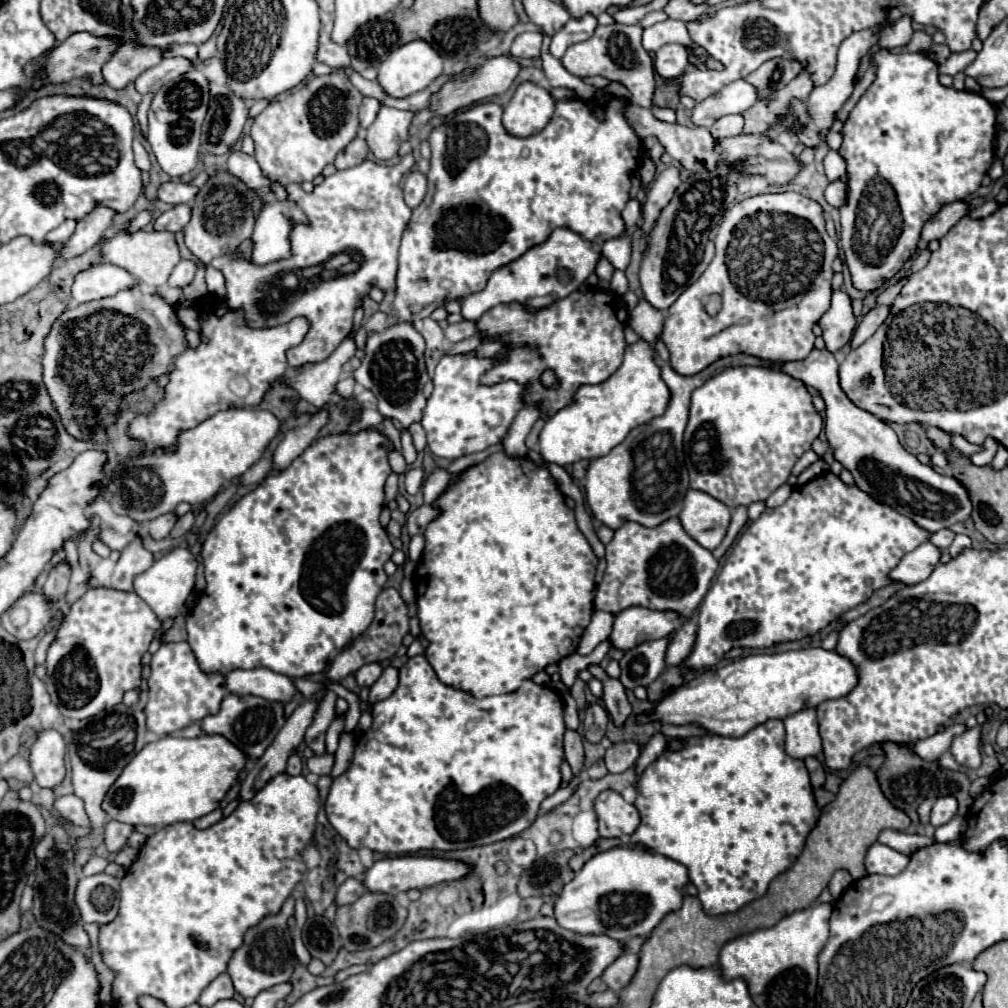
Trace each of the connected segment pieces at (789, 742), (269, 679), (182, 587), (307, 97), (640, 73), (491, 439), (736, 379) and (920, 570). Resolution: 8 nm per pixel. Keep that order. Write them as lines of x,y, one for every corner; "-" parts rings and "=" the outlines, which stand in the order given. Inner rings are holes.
802,709
784,719
786,727
786,753
796,759
814,757
822,751
818,735
818,721
814,709
=
236,669
224,675
226,689
234,695
256,695
268,701
288,703
296,693
292,679
280,673
272,673
270,669
=
172,549
170,553
156,559
150,569
146,569
144,573
140,573
134,579
134,591
150,605
150,609
156,613
156,617
160,621
164,621
168,617
176,617
180,607
184,605
184,601
188,599
188,595
194,589
196,567
198,567
198,563
188,549
=
320,75
268,105
252,125
256,161
266,177
290,183
314,181
322,169
358,135
358,105
362,95
344,75
=
598,25
594,35
584,41
572,45
564,57
560,59
562,65
576,77
606,77
608,81
622,83
630,93
632,101
640,107
650,107
654,95
654,65
650,53
642,47
642,27
640,25
=
472,353
442,357
434,373
434,393
424,409
422,427
428,437
428,447
436,457
458,459
476,451
484,451
502,441
512,419
524,407
520,401
522,385
514,381
482,387
480,377
494,365
492,359
476,359
=
728,367
722,373
718,373
716,377
710,377
702,387
698,387
692,393
692,405
690,405
690,421
684,433
684,463
688,467
688,475
690,475
690,487
704,491
708,495
712,495
714,499
722,501
724,505
728,505
730,509
736,507
748,507
750,503
756,501
766,501
768,495
786,483
788,475
792,473
794,463
802,457
802,453
806,453
812,445
812,441
822,433
824,429
824,419
822,415
816,411
816,407
812,405
812,397
806,389
806,385
802,381
796,381
794,377
788,377
788,373
780,371
780,369
770,369
770,367
=
922,543
920,547
902,557
898,567
890,571
890,579
902,581
906,585
916,585
928,579
928,573
932,573
932,569
940,563
940,557
942,551
936,545

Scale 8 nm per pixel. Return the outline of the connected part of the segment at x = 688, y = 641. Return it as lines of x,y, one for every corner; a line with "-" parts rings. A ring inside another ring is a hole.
688,619
682,623
682,627
674,633
668,651
666,651
666,665
682,665
686,661
686,657
692,653
692,647
696,643
696,621

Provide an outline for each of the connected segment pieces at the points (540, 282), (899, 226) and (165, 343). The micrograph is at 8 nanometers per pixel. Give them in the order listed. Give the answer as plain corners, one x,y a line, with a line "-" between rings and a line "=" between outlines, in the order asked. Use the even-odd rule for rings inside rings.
554,229
554,233
548,237
548,241
528,249
520,259
494,271
486,289
464,297
462,315
468,321
476,321
482,317
484,311
488,311
500,303
512,303
512,301
518,301
532,309
552,305
554,301
564,299
572,291
576,291
596,271
596,263
600,257
602,257
602,253
596,251
592,247
592,243
586,241
584,237
580,237
578,233
572,233
570,229
=
880,49
874,53
872,59
878,65
878,77
868,87
868,91
862,95
858,105
852,109
852,113
842,129
844,143
840,147
840,155
846,159
846,167
848,167
848,183
846,183
848,197
846,197
846,203
838,209
840,211
840,225
842,225
842,231
840,231
842,245
840,247
844,251
844,259
846,259
846,265
850,269
852,283
860,291
876,291
880,285
884,285
888,279
892,279
904,267
904,263
916,253
916,247
920,241
920,229
924,227
924,221
928,221
928,217
936,215
946,203
966,199
968,195
972,195
980,187
980,181
994,159
994,135
996,135
994,105
990,101
986,101
982,95
976,95
970,91
956,91
952,87
942,87
938,81
938,65
926,53
894,55
894,53
888,53
886,49
=
130,289
120,291
118,295
108,299
68,307
54,323
44,345
44,383
62,417
64,427
76,439
92,439
96,443
104,443
106,435
102,427
116,421
120,397
130,391
142,389
150,379
172,371
176,355
186,349
186,337
178,327
174,307
166,305
158,295
144,295
140,293
140,289

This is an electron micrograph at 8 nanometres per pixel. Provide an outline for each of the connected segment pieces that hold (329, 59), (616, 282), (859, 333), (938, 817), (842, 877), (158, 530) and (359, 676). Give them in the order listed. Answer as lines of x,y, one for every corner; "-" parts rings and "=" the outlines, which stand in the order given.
322,27
322,35
320,35
320,45
318,45
318,53
316,53
316,61
326,63
330,67
346,67
350,65
350,55
344,47
334,45
328,37
324,37
324,33
330,33
330,27
=
615,270
611,279
611,290
621,296
628,291
628,280
623,271
=
874,307
870,313
866,313
862,317
862,321
858,323
854,335
852,335
852,341
850,341
850,349
856,349
860,347
864,341
868,341
872,337
872,333
876,333
876,329
884,323
884,319
888,317
888,311
890,307
=
938,797
930,813
930,823
934,827
946,825
956,813
958,813
958,803
954,797
=
844,869
836,871
836,873
832,875
832,879
830,879
830,885
828,885
830,895
832,895
834,899
838,899
850,883
852,883
852,877
850,877
850,873
848,873
848,871
844,871
=
166,513
166,515
160,515
160,517
152,519
150,525
148,525
150,535
152,535
154,539
164,539
164,537
168,537
176,521
178,521
178,517
176,517
174,513
=
368,663
356,671
356,683
360,687
372,687
380,675
382,675
382,665
380,663

